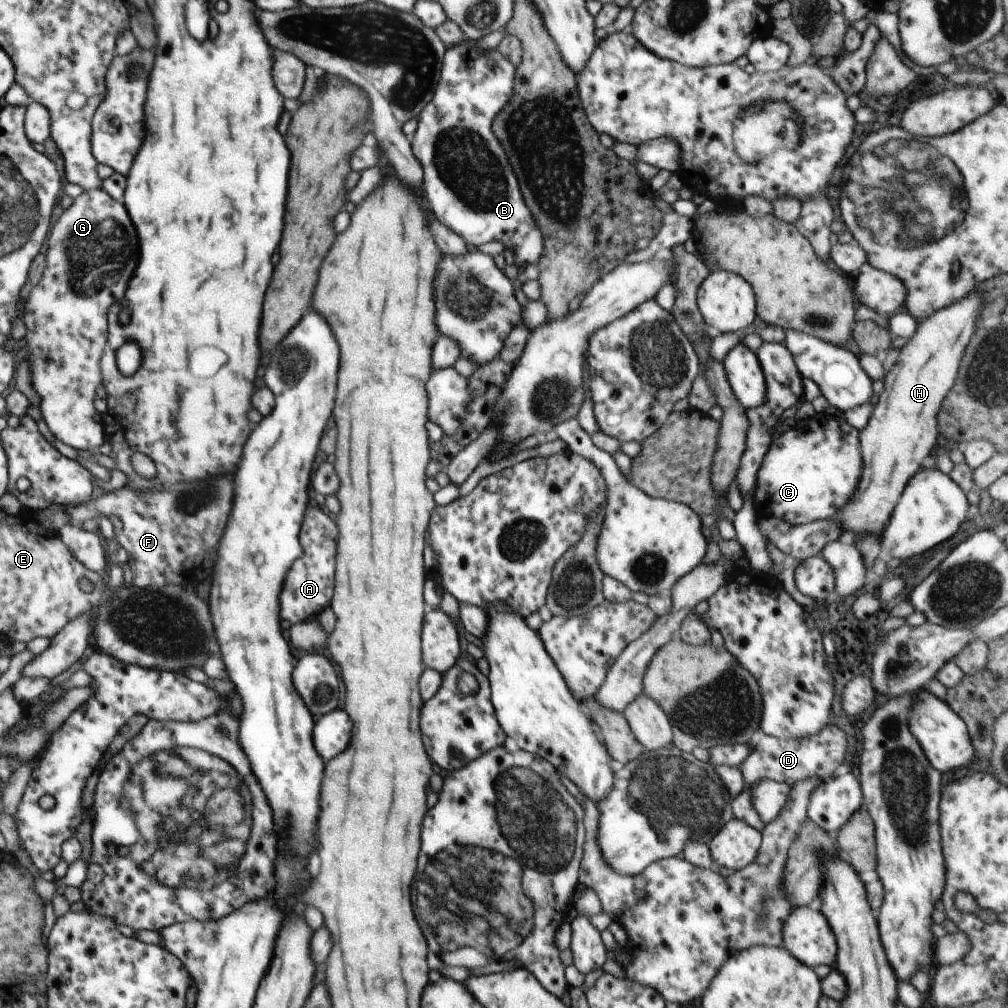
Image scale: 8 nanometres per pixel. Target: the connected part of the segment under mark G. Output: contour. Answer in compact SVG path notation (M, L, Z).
M100 187L95 190L86 190L83 194L80 194L77 198L74 198L72 206L64 212L59 214L56 224L53 224L52 232L48 236L48 250L46 250L46 269L44 270L42 279L36 288L32 290L28 300L21 306L21 320L26 326L25 344L30 351L30 380L32 381L32 387L40 395L39 410L41 418L46 422L50 432L58 440L72 446L80 454L88 455L93 452L98 452L98 448L106 440L102 425L99 423L99 415L94 406L94 401L98 398L96 395L96 389L102 383L101 369L99 366L102 354L107 346L106 338L106 321L108 310L111 305L119 302L124 298L124 292L126 292L126 286L128 286L128 280L130 276L134 274L136 270L136 264L138 264L138 236L136 236L137 230L134 230L134 224L130 220L125 205L113 200L103 189Z

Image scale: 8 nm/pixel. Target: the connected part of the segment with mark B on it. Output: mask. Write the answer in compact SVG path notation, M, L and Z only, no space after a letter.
M464 39L446 48L442 59L441 74L434 96L425 104L416 136L412 136L412 152L424 168L423 190L430 202L432 212L450 230L456 231L467 243L480 246L492 240L500 240L504 248L512 248L515 262L538 266L544 248L539 224L530 212L518 180L510 168L508 155L493 131L493 120L513 95L516 67L496 49L482 49L478 41Z

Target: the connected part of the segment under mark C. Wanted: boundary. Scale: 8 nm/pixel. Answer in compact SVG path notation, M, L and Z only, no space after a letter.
M816 413L811 417L802 419L796 422L795 426L782 434L780 438L772 439L770 448L764 455L762 464L757 472L757 481L755 484L755 493L753 494L753 500L755 501L755 508L759 516L764 518L776 517L786 521L788 524L803 525L812 521L821 521L824 519L830 519L832 516L836 516L837 512L850 500L851 494L857 487L858 479L862 470L862 457L860 450L859 430L852 427L845 418L837 418L826 413Z

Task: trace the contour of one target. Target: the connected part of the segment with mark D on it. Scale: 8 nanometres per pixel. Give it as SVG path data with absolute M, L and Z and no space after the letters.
M834 720L827 727L819 731L817 735L810 735L801 739L781 739L765 735L762 739L762 744L756 745L754 750L748 755L748 758L740 766L746 786L731 802L733 816L746 821L756 830L762 831L765 827L765 822L760 818L753 802L750 800L754 786L764 779L780 781L791 787L804 779L818 777L825 780L828 777L832 777L842 765L847 744L844 731L834 723Z

